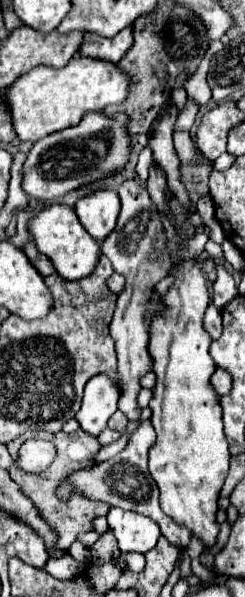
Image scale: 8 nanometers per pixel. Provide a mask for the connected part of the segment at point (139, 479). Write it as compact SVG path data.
M149 419L141 421L139 427L133 431L127 447L111 457L109 461L103 461L99 465L95 465L93 469L85 469L85 471L77 471L69 477L69 483L59 487L57 495L61 499L67 499L69 495L73 493L83 493L85 497L89 499L95 499L95 501L105 501L109 503L111 507L121 507L121 509L129 509L129 511L137 511L141 515L147 515L151 517L153 521L157 521L157 525L161 527L161 535L171 543L171 545L177 545L177 549L187 549L189 541L191 541L191 535L185 527L173 523L173 519L169 519L161 507L159 507L159 489L157 489L157 483L153 481L149 469L147 469L147 449L153 445L155 441L155 429L153 429L153 423Z

